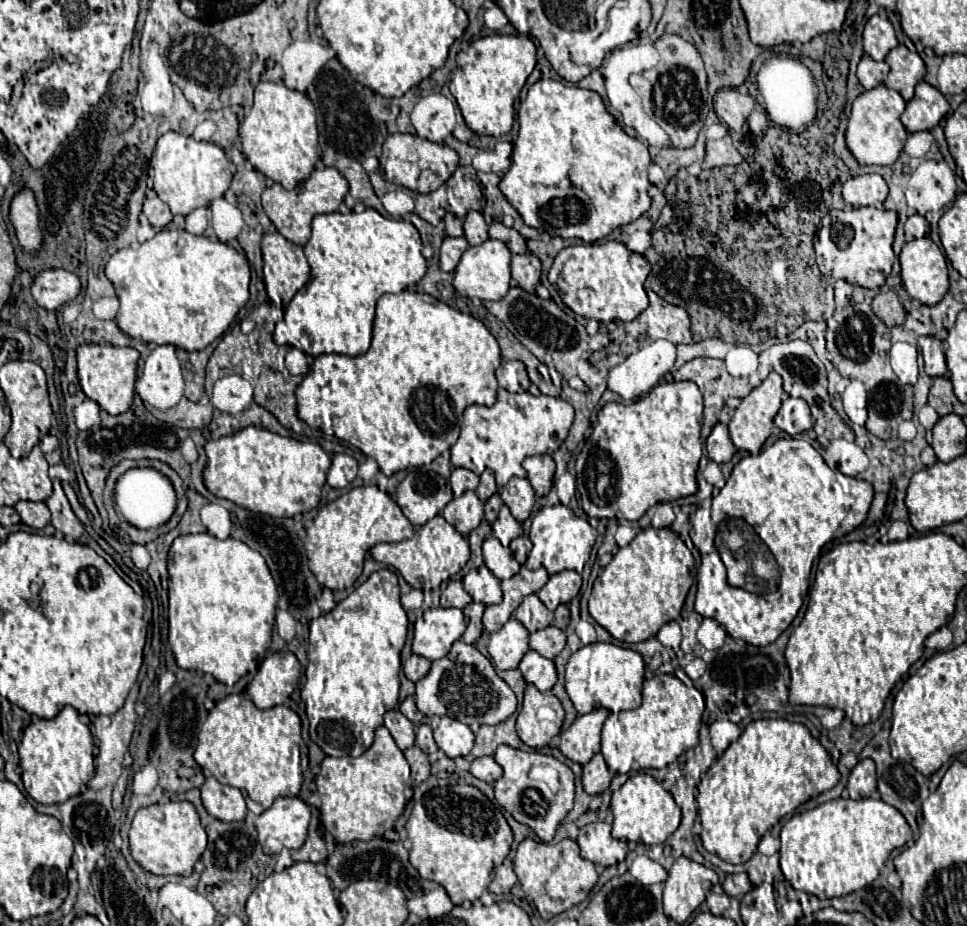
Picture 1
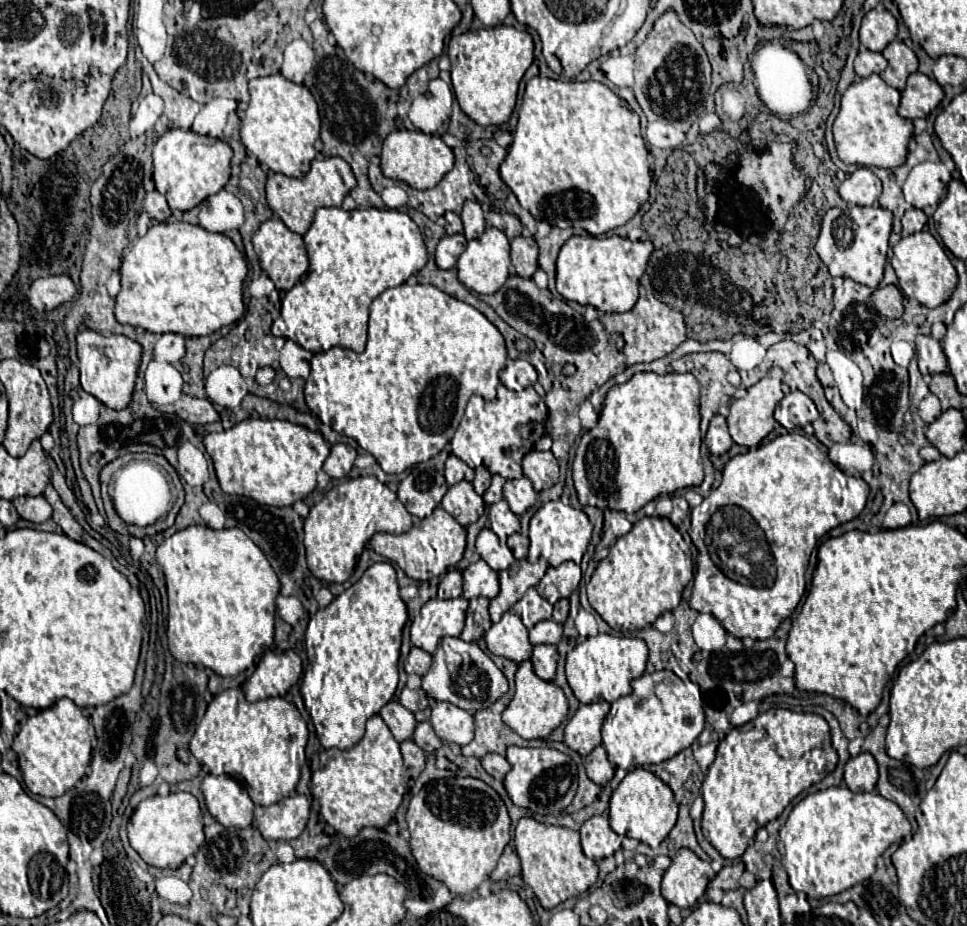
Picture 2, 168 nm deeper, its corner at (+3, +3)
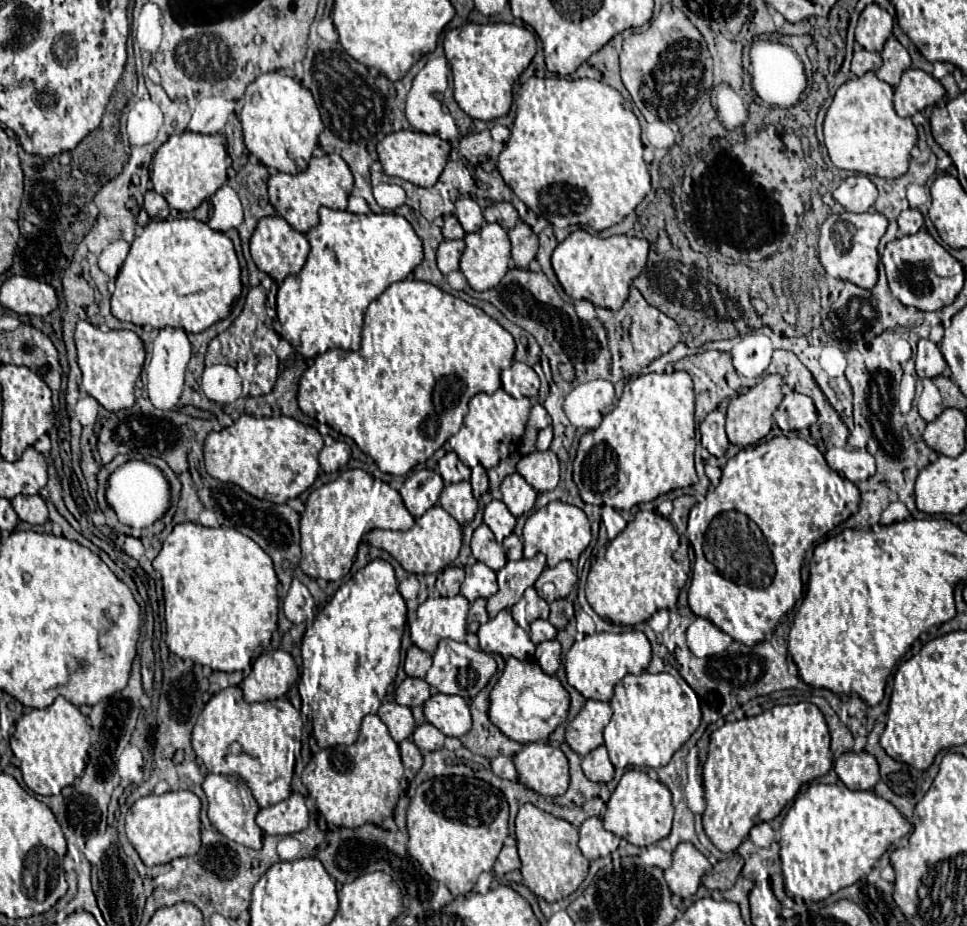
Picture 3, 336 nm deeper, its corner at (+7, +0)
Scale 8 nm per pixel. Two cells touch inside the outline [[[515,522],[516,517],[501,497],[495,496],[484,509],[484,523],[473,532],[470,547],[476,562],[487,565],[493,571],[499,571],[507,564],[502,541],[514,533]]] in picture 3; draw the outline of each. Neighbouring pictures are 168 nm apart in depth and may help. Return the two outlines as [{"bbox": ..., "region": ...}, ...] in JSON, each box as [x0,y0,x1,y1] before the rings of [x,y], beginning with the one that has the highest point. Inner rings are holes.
[{"bbox":[484,496,516,543],"region":[[[495,496],[484,509],[484,522],[495,535],[498,543],[514,533],[516,517],[507,509],[501,497]]]},{"bbox":[470,522,507,571],"region":[[[485,522],[479,525],[470,543],[473,558],[476,562],[481,562],[493,571],[499,571],[507,564],[507,557],[502,549],[502,543],[498,543],[495,535],[492,535],[491,529]]]}]

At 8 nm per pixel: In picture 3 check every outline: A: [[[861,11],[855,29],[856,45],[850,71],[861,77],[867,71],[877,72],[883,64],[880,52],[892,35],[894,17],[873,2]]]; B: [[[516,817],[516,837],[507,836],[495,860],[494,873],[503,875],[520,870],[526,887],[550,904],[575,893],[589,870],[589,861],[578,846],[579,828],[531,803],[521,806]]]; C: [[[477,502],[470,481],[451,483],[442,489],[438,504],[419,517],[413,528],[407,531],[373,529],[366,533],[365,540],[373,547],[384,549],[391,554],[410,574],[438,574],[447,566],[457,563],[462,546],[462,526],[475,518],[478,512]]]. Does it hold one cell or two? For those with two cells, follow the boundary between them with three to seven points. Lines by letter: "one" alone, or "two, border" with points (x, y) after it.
A: two, border (856, 44), (862, 45), (868, 50), (877, 50), (879, 52)
B: two, border (516, 837), (517, 853), (520, 869)
C: two, border (438, 504), (450, 514), (461, 526)

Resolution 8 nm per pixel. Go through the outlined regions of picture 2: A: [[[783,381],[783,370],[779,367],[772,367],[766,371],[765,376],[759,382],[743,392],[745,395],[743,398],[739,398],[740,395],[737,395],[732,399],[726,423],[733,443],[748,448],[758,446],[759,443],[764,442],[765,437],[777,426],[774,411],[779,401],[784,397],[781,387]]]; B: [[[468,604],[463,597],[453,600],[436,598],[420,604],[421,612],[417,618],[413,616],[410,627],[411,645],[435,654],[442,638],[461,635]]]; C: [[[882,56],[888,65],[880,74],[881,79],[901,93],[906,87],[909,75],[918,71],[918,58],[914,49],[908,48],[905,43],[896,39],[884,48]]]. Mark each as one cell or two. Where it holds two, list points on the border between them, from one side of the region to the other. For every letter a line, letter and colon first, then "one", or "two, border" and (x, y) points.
A: one
B: one
C: one

